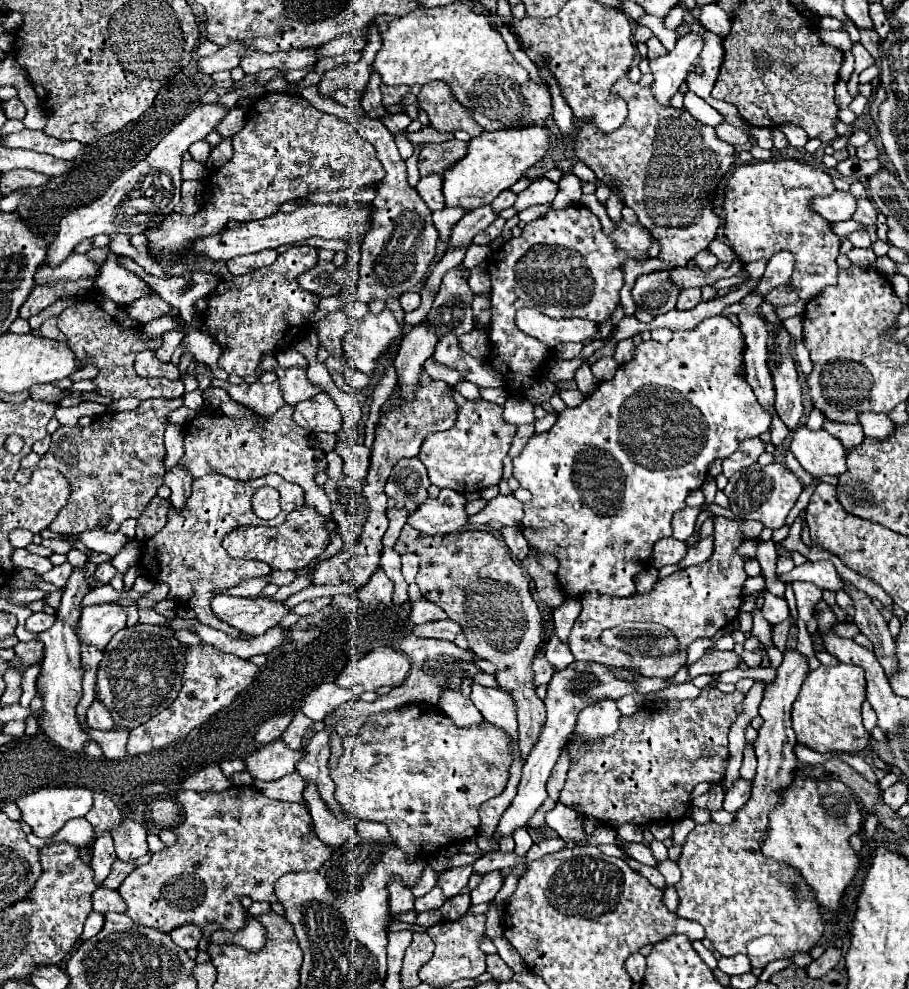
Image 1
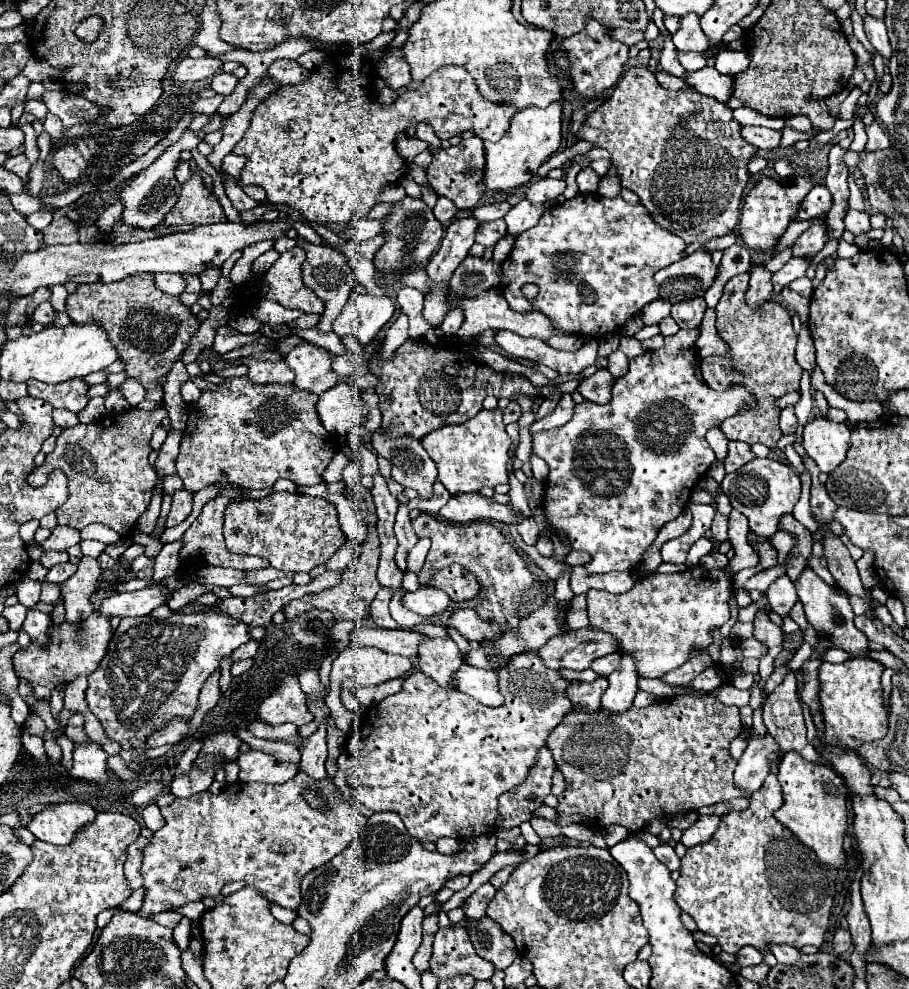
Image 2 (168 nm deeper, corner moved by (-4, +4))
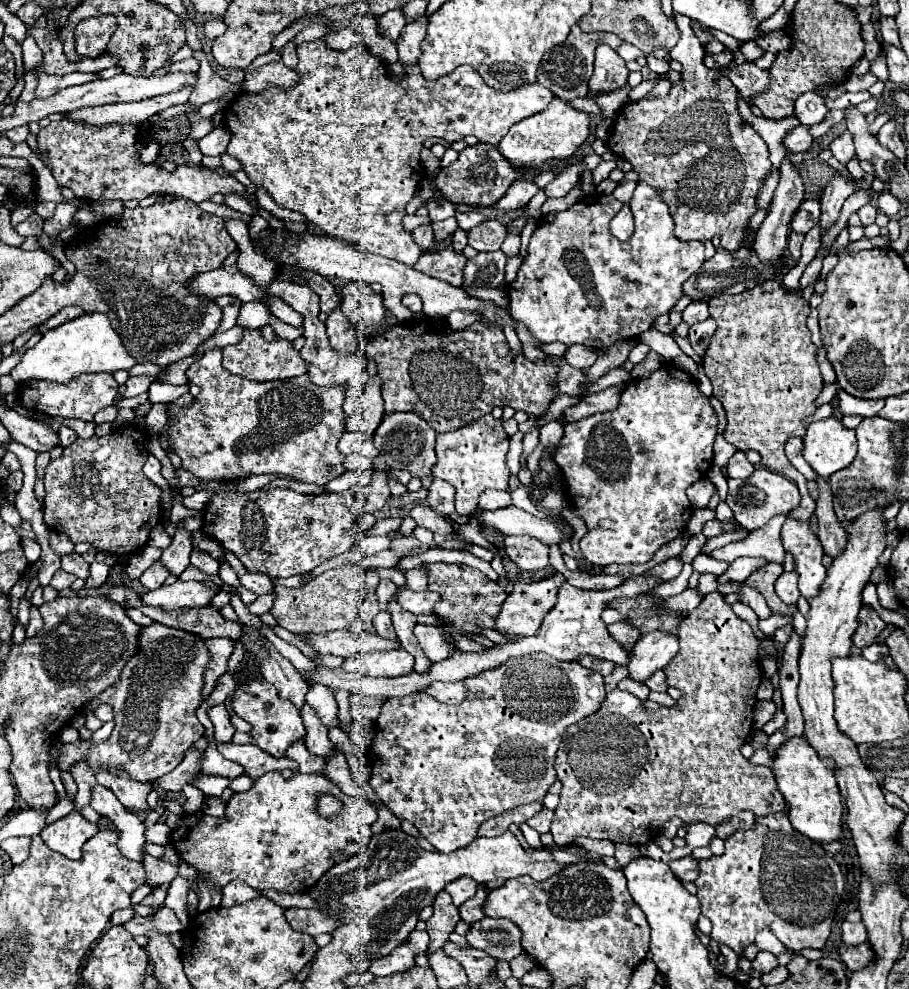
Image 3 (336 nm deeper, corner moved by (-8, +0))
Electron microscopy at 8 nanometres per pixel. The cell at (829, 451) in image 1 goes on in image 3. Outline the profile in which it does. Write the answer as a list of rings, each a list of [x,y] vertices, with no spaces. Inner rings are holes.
[[[833,416],[811,422],[803,442],[803,458],[823,478],[829,478],[837,470],[847,468],[857,454],[855,430],[843,428],[843,424]]]

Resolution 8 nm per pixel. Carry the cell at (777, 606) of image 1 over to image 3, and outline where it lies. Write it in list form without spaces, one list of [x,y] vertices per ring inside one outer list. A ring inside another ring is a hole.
[[[783,572],[775,582],[775,592],[785,604],[797,604],[799,590],[797,590],[797,574],[795,572]]]

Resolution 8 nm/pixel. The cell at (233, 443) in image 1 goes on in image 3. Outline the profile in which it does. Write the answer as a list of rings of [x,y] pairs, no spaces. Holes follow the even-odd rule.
[[[221,348],[207,350],[199,362],[191,364],[187,378],[191,384],[197,384],[201,392],[197,398],[193,398],[193,404],[189,408],[171,406],[169,412],[173,414],[173,422],[167,424],[167,428],[171,446],[181,458],[181,466],[189,470],[201,482],[201,486],[213,480],[235,480],[261,474],[275,474],[281,478],[289,476],[297,482],[323,486],[345,472],[345,456],[337,450],[337,442],[345,428],[341,410],[345,402],[343,386],[321,388],[315,386],[305,374],[277,382],[251,382],[223,370]]]

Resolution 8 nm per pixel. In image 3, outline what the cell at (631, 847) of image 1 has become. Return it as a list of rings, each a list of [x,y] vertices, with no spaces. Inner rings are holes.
[[[691,856],[679,858],[679,860],[671,860],[669,868],[673,870],[673,874],[681,880],[681,882],[693,882],[697,878],[697,860]]]

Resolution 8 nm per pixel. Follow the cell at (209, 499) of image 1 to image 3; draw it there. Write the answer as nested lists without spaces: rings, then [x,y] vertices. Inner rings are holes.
[[[223,550],[223,554],[225,554],[225,560],[233,566],[233,570],[239,574],[243,588],[255,592],[257,596],[261,596],[261,594],[271,594],[271,592],[273,592],[273,584],[271,584],[269,576],[265,576],[263,572],[249,572],[231,552],[225,552],[225,550]]]

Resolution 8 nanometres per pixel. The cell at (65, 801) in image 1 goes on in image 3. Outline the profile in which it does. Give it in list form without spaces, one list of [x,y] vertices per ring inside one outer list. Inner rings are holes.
[[[71,812],[69,816],[55,820],[53,824],[47,824],[39,836],[51,850],[77,860],[81,858],[81,846],[89,838],[93,838],[97,830],[97,824],[85,820],[79,812]]]

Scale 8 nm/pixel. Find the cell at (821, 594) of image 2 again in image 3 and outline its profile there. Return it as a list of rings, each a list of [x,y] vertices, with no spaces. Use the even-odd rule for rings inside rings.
[[[785,520],[781,530],[785,552],[789,552],[795,560],[795,572],[799,576],[799,592],[807,600],[821,592],[821,584],[825,582],[825,566],[821,564],[823,546],[817,536],[809,530],[809,522]]]

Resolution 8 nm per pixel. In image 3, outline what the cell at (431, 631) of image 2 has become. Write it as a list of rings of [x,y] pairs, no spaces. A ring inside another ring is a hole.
[[[381,610],[381,612],[373,618],[373,626],[375,626],[375,632],[377,632],[379,636],[383,636],[383,638],[395,638],[395,630],[393,630],[389,612]]]

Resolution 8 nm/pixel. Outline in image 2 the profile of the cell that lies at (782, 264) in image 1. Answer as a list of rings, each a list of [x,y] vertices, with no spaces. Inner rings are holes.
[[[825,214],[817,216],[815,222],[797,238],[793,244],[793,256],[813,256],[825,246],[825,226],[823,226]]]

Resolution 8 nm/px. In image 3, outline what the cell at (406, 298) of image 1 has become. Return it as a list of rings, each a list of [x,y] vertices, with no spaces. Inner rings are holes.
[[[407,294],[407,296],[403,296],[403,306],[405,308],[409,308],[413,314],[421,314],[421,306],[423,306],[423,302],[421,302],[421,298],[417,296],[417,294]]]

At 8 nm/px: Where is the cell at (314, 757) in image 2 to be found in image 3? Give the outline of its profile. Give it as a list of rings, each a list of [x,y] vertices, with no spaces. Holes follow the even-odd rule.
[[[305,704],[305,708],[301,710],[303,714],[303,724],[307,728],[307,736],[305,736],[305,746],[311,754],[325,758],[331,750],[335,750],[335,744],[327,738],[327,728],[319,722],[317,714],[313,712],[313,708],[309,704]]]

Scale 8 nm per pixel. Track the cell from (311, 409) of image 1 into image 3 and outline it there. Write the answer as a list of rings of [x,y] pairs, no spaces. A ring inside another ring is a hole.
[[[373,376],[363,392],[363,402],[353,416],[345,416],[345,432],[360,432],[366,440],[373,438],[373,432],[383,418],[383,398],[381,398],[381,378]]]

